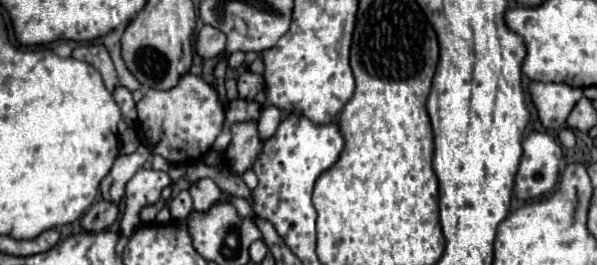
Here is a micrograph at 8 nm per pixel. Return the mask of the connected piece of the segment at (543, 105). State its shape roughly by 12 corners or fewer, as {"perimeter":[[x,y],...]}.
{"perimeter":[[531,82],[531,100],[545,128],[561,128],[581,88]]}

